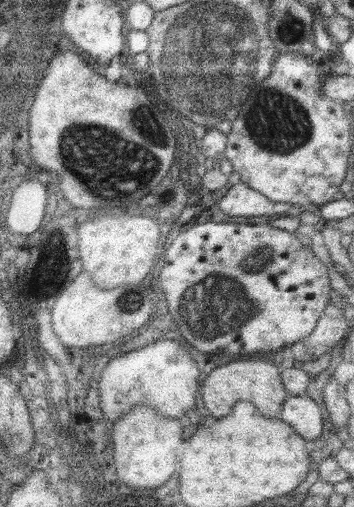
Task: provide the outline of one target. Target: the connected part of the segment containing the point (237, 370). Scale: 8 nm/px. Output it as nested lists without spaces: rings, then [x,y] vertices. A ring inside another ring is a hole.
[[[245,359],[244,361],[223,361],[209,374],[201,378],[198,391],[203,405],[209,411],[209,417],[227,415],[233,405],[239,401],[247,401],[255,406],[263,417],[280,419],[281,406],[287,396],[280,380],[279,367],[268,360]]]

